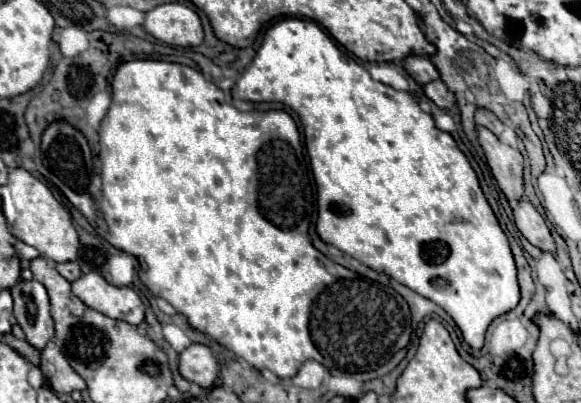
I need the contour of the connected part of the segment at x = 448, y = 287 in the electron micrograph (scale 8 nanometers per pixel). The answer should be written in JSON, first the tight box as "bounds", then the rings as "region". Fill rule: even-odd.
{"bounds":[232,19,520,351],"region":[[[284,19],[284,21],[276,23],[272,29],[266,31],[262,47],[258,49],[254,61],[246,67],[242,77],[232,87],[232,95],[238,97],[238,99],[246,99],[246,101],[278,101],[278,103],[284,103],[284,105],[292,107],[298,113],[298,117],[300,117],[300,121],[304,125],[304,141],[306,141],[306,149],[308,149],[308,155],[310,155],[310,163],[314,163],[312,173],[314,173],[316,189],[318,189],[318,223],[316,223],[316,231],[318,231],[320,239],[326,241],[326,243],[332,243],[334,247],[338,247],[340,251],[344,251],[350,257],[358,259],[360,263],[372,267],[374,271],[382,271],[382,273],[394,277],[398,283],[410,287],[418,295],[428,297],[434,303],[438,303],[456,321],[456,325],[462,331],[464,341],[474,351],[482,349],[484,333],[486,333],[490,321],[518,305],[518,301],[520,301],[520,285],[518,285],[518,279],[516,279],[516,263],[514,263],[514,255],[510,251],[510,243],[508,243],[504,231],[500,229],[498,219],[496,219],[490,203],[486,201],[486,197],[482,193],[480,181],[478,181],[470,161],[458,149],[454,137],[450,133],[446,133],[446,131],[440,131],[434,125],[432,115],[424,113],[418,107],[416,99],[408,91],[396,91],[390,85],[374,81],[366,67],[358,65],[352,57],[344,55],[336,47],[336,43],[314,21],[306,21],[306,19]]]}

